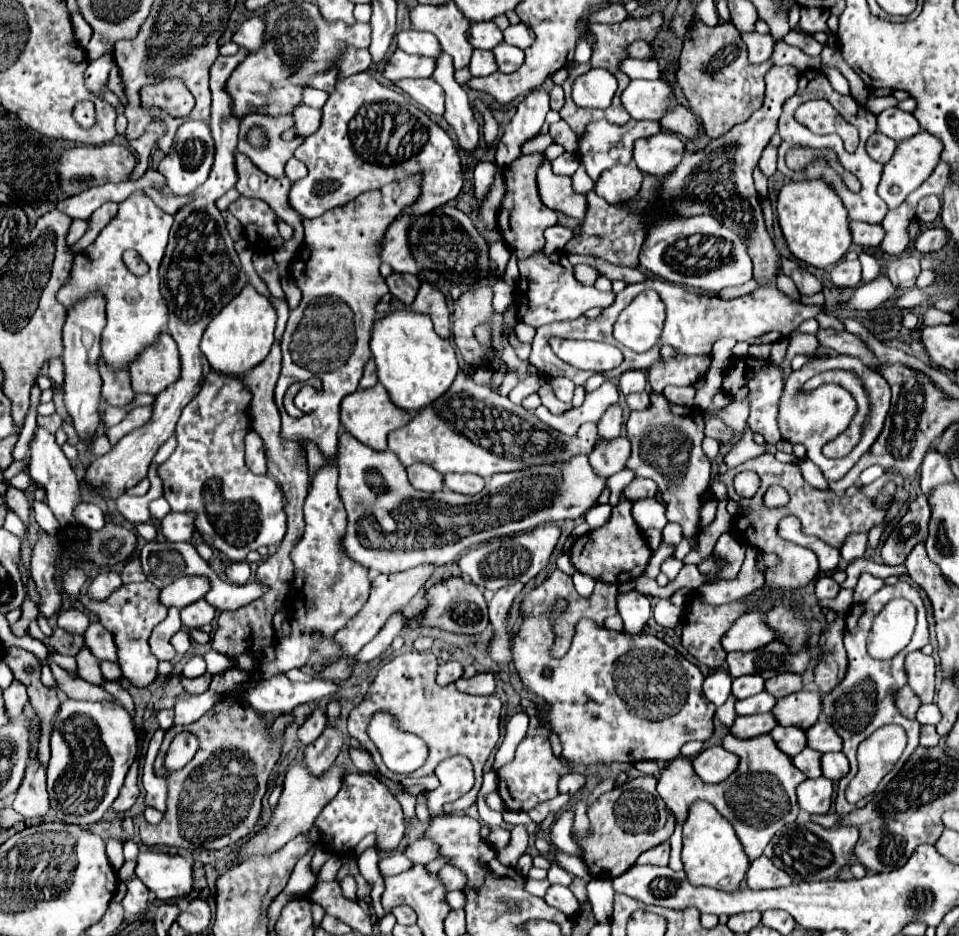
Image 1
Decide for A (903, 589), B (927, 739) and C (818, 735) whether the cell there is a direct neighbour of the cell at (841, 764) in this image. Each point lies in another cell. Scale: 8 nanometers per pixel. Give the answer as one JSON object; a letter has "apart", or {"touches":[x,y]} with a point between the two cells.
{"A":{"touches":[849,764]},"B":"apart","C":{"touches":[831,751]}}

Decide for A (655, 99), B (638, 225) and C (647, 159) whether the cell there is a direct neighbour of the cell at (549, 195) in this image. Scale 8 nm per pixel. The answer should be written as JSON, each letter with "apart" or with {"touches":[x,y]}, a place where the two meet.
{"A":"apart","B":{"touches":[586,210]},"C":"apart"}

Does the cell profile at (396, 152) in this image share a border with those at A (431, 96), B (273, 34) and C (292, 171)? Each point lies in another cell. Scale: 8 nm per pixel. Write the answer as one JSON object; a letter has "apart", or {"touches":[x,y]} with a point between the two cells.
{"A":{"touches":[411,99]},"B":{"touches":[334,87]},"C":{"touches":[304,165]}}

